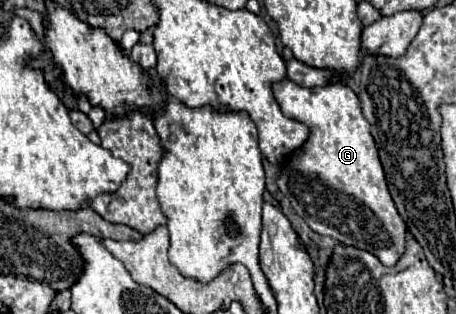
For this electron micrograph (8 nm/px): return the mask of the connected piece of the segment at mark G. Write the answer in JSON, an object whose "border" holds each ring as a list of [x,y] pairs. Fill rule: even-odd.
{"border":[[[291,80],[273,84],[273,90],[281,112],[287,118],[307,124],[311,130],[305,146],[281,166],[279,190],[317,234],[371,252],[381,264],[395,266],[405,252],[407,224],[389,194],[377,146],[369,122],[361,114],[357,94],[347,84],[303,90]],[[319,180],[325,186],[319,186]]]}

